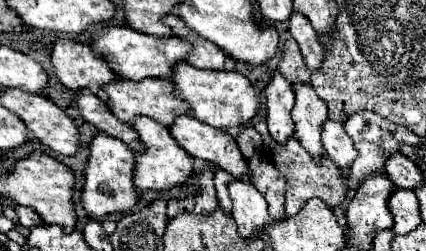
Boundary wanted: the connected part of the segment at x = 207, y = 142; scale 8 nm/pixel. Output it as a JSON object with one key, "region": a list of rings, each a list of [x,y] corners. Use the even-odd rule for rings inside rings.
{"region":[[[182,114],[170,126],[170,134],[188,154],[216,164],[240,180],[250,180],[248,164],[228,132]]]}

